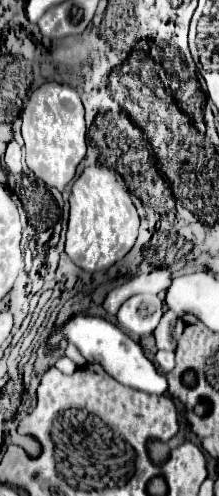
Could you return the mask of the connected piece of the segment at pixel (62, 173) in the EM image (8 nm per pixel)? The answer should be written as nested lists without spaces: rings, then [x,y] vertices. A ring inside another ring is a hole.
[[[47,81],[45,85],[41,85],[31,93],[25,109],[21,111],[21,121],[23,121],[21,133],[25,139],[25,155],[29,169],[45,185],[63,191],[63,187],[75,177],[77,165],[85,157],[87,149],[85,143],[87,129],[79,93],[69,85]]]

